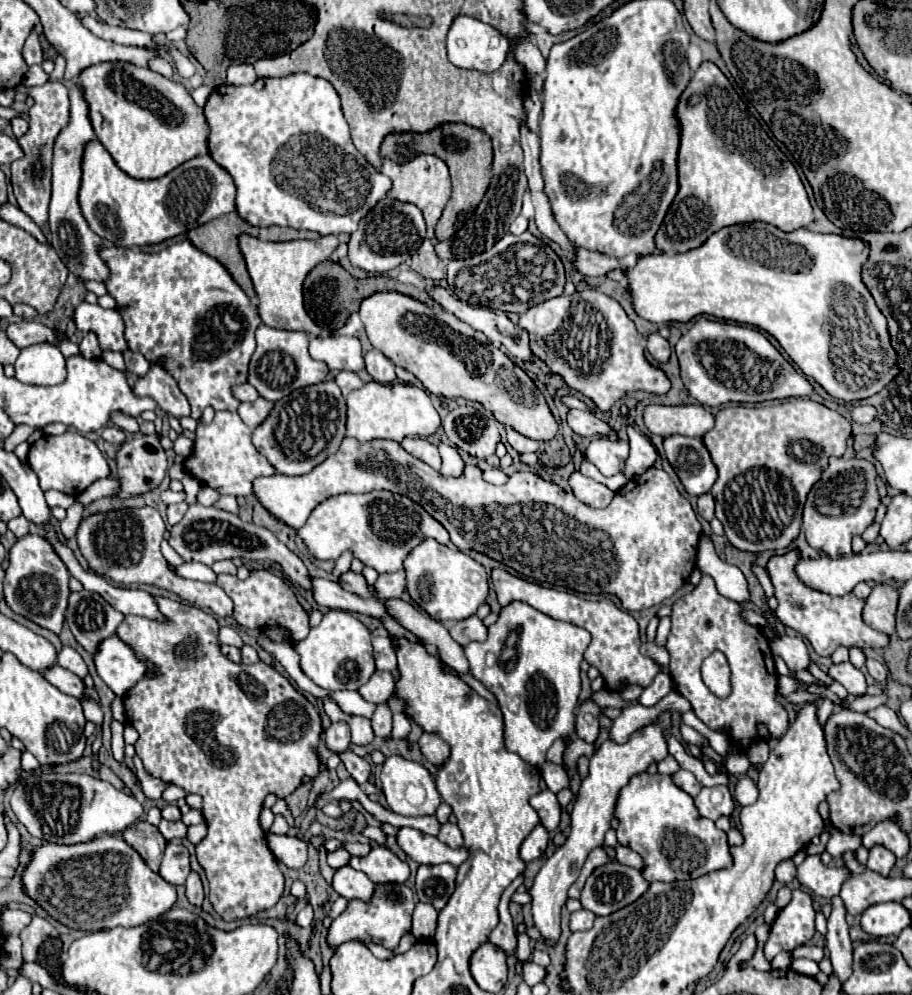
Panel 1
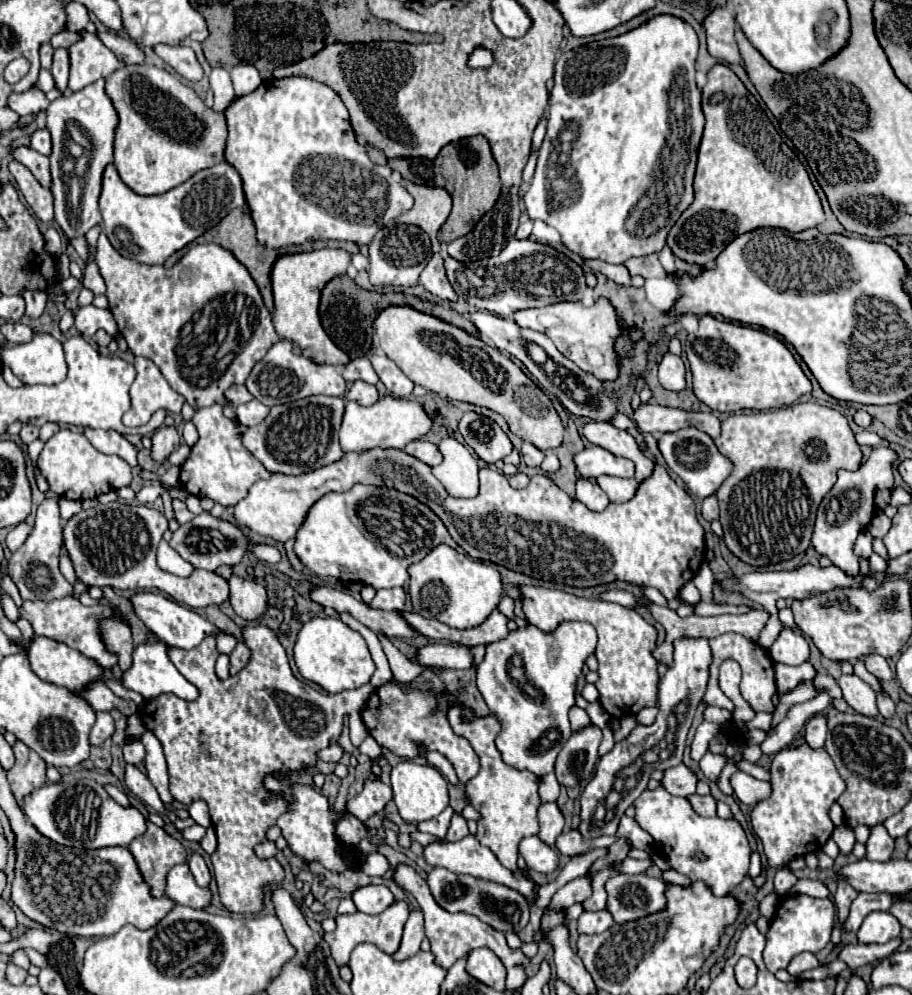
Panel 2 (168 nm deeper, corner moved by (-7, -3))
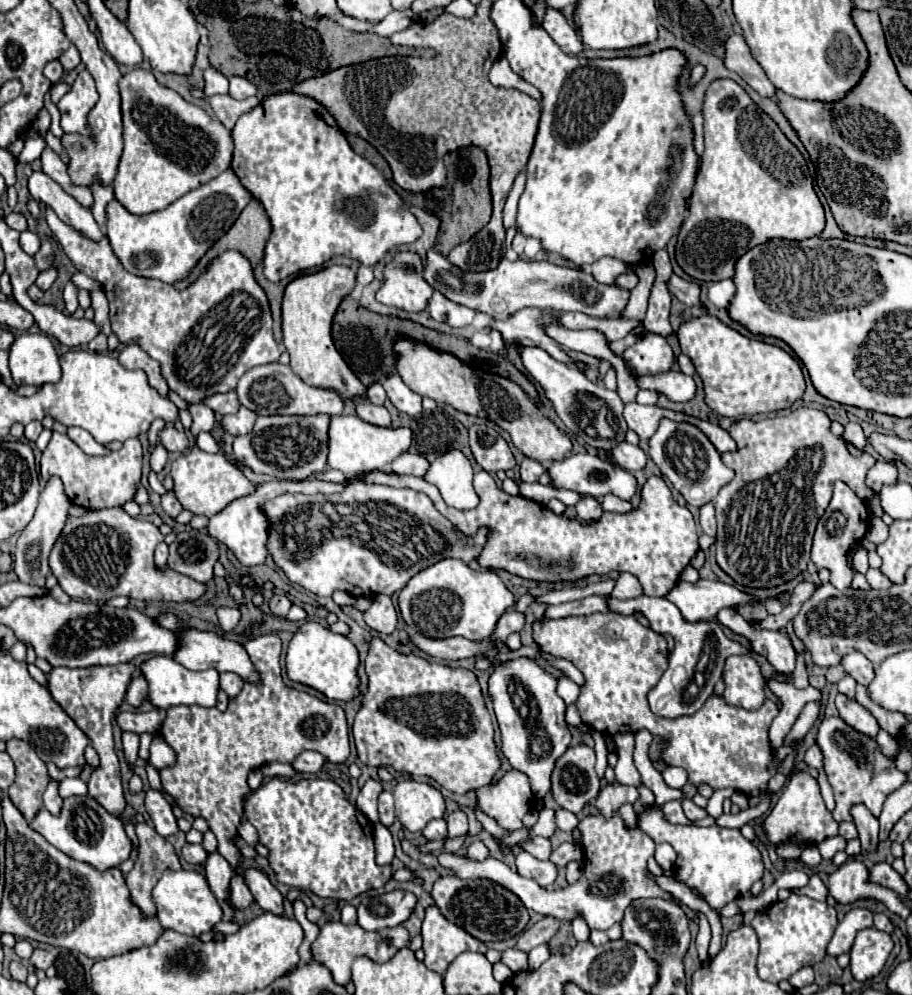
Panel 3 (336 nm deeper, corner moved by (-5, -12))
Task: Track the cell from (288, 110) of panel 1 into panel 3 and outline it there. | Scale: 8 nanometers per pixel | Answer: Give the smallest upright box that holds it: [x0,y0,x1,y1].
[232,92,422,282]

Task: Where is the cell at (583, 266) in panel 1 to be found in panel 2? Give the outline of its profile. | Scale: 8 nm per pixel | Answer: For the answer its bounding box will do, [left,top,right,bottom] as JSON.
[626,255,672,279]

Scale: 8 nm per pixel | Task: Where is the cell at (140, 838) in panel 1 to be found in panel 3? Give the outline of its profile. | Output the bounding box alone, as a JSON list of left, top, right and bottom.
[126,824,182,914]

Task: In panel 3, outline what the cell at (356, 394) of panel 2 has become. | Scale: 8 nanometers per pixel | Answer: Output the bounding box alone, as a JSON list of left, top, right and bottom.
[356,404,390,426]

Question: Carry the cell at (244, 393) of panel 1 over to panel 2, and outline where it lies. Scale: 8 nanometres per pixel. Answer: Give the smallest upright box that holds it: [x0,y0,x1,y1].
[224,385,252,407]

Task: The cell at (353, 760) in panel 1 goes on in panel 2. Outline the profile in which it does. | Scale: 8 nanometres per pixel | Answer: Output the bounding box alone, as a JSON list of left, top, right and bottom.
[346,779,392,823]

